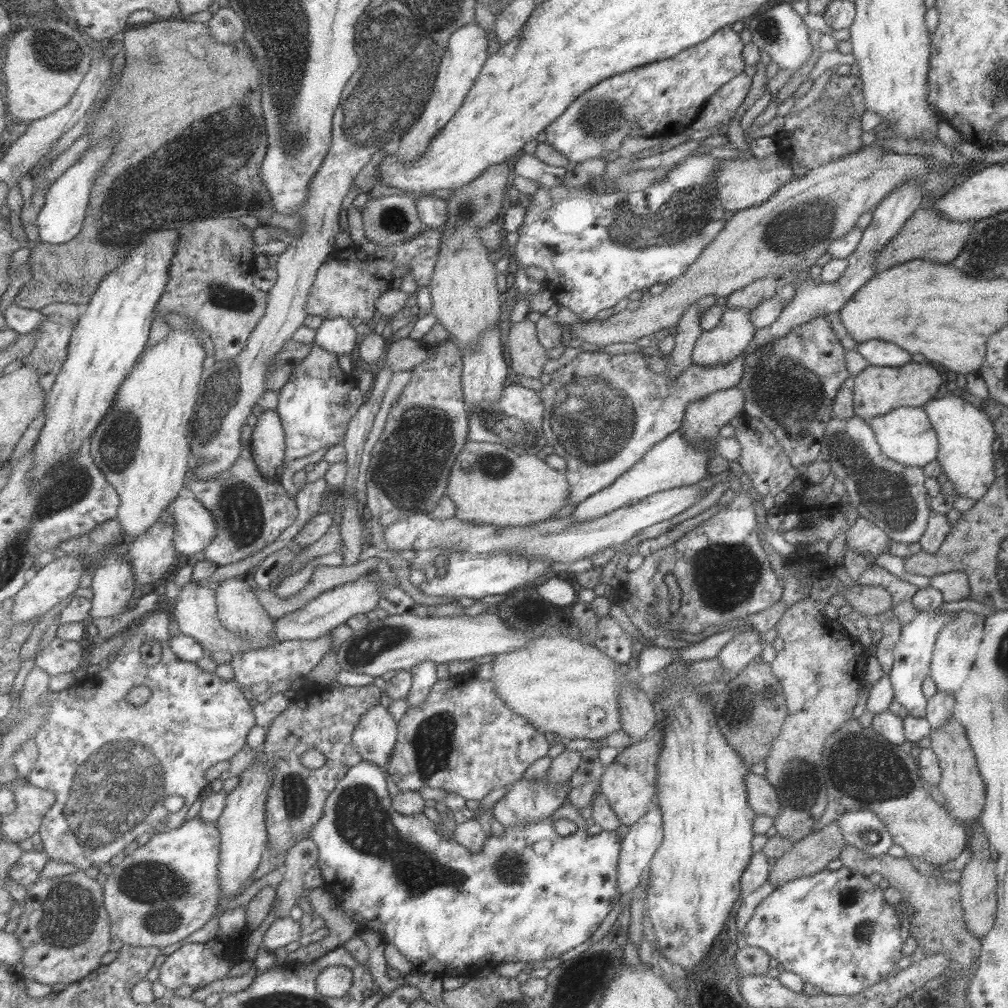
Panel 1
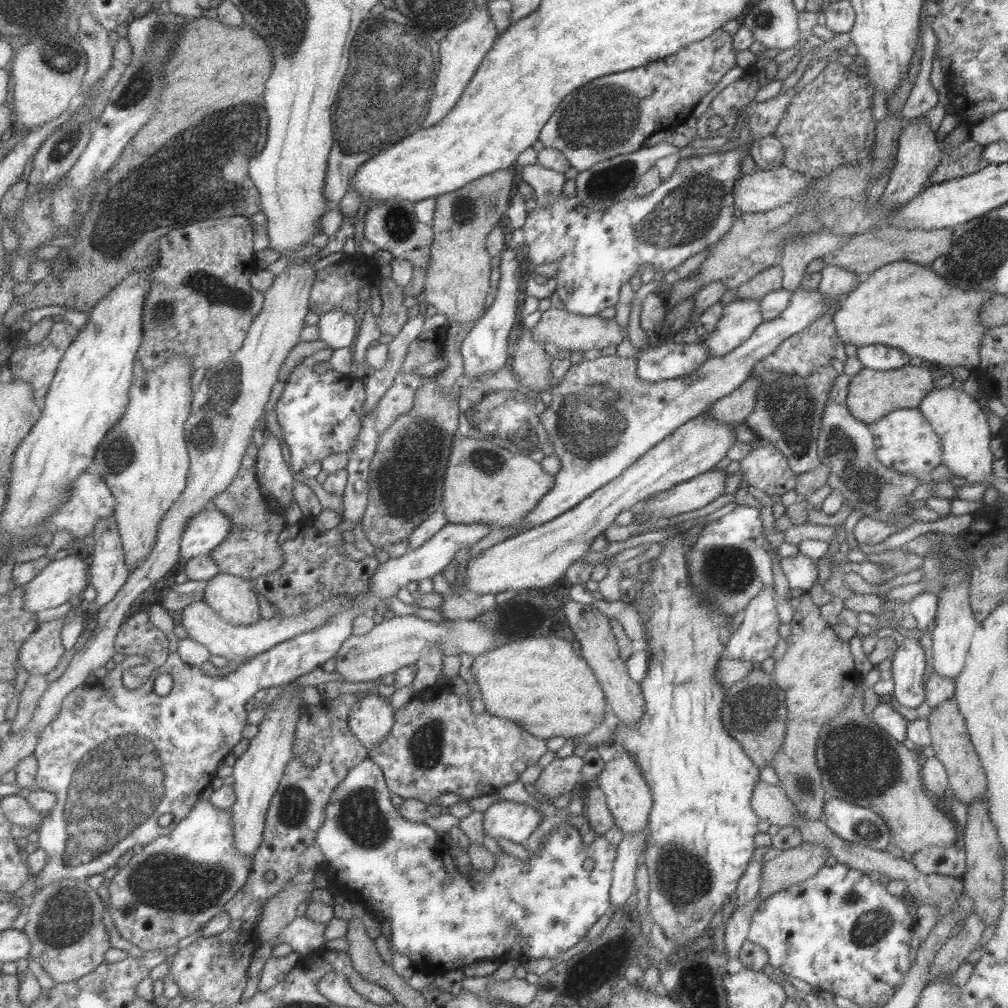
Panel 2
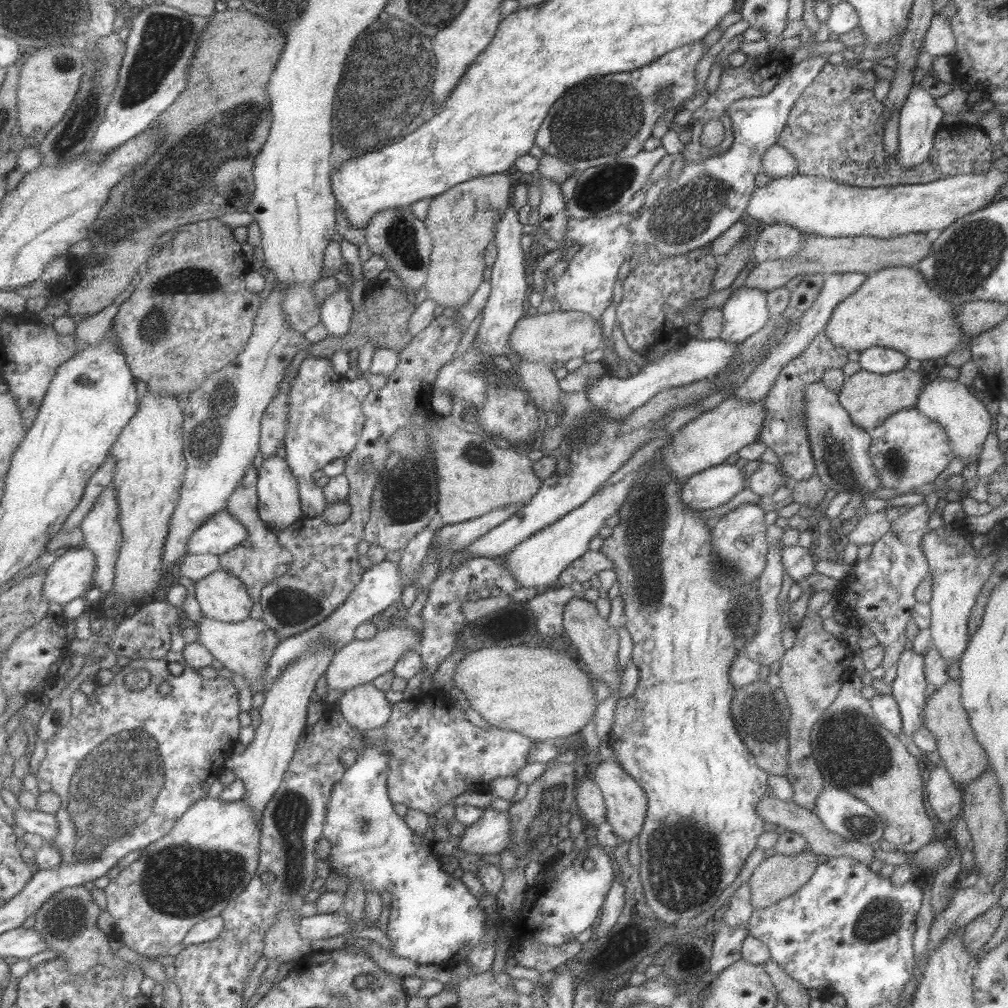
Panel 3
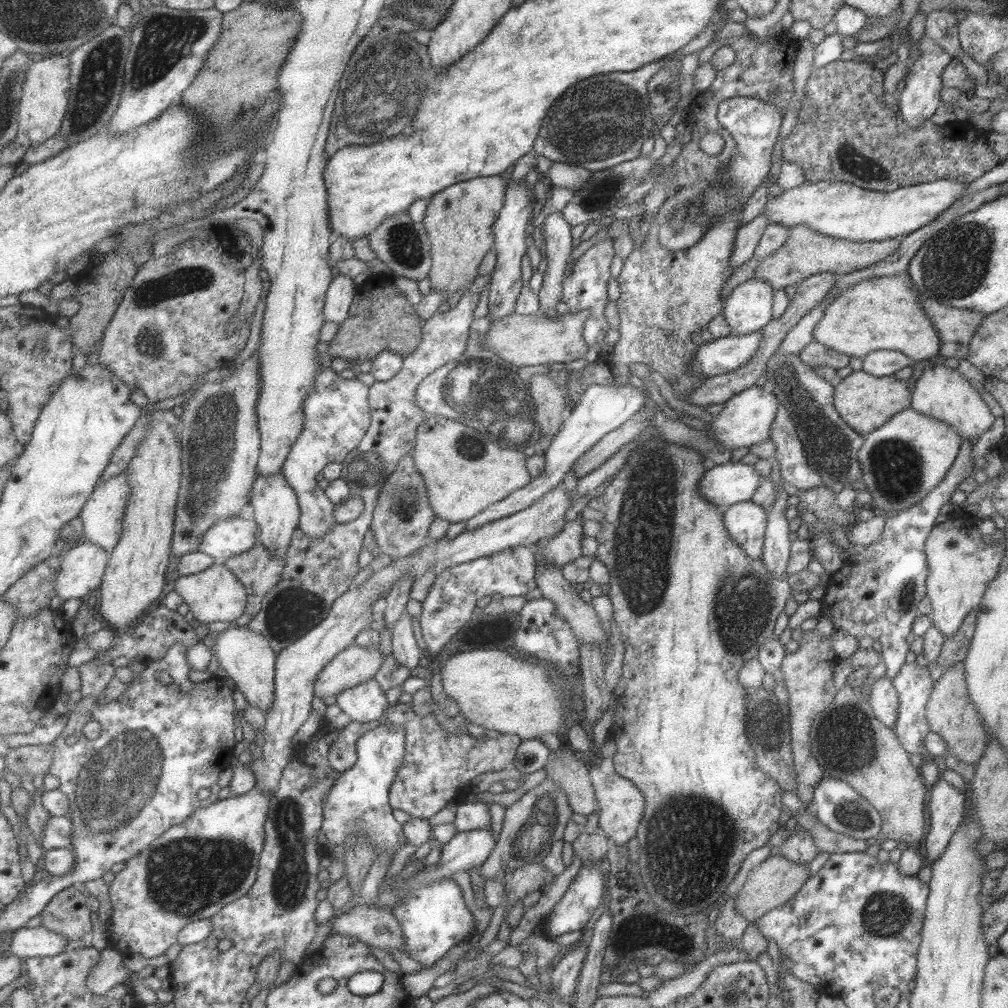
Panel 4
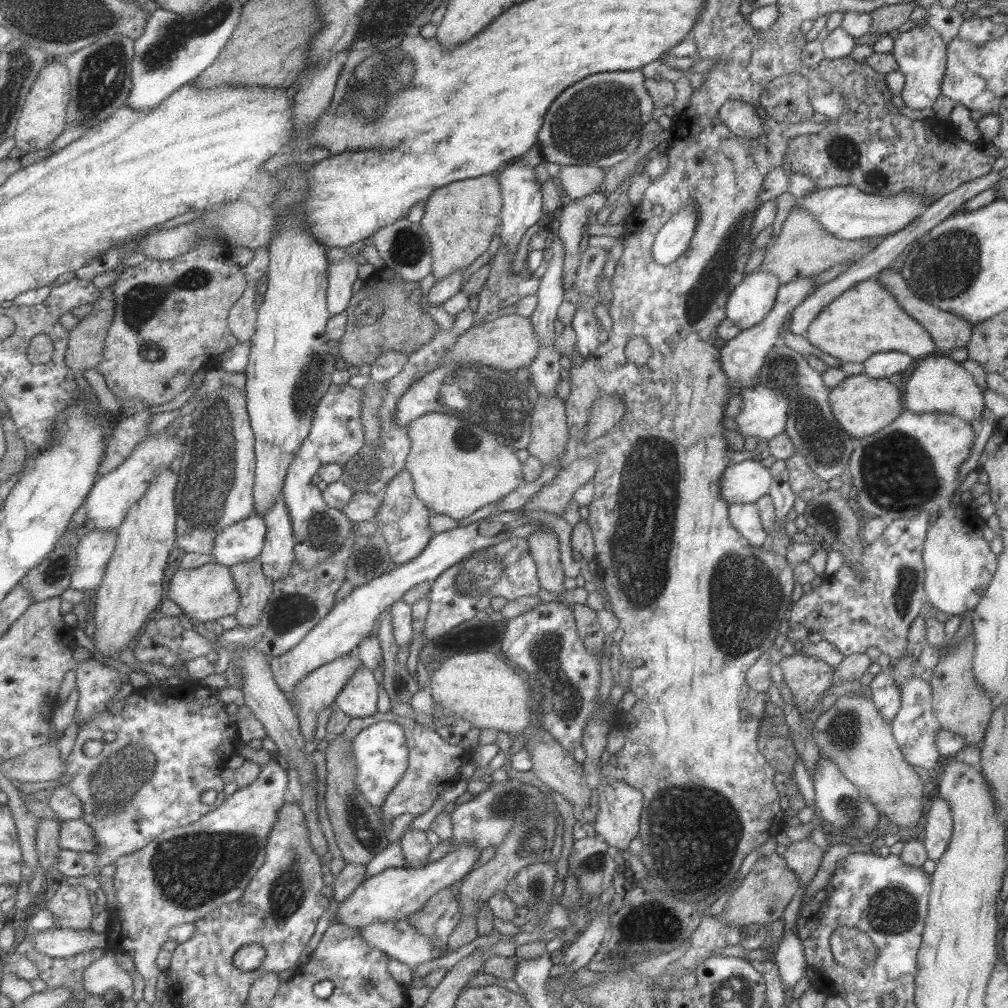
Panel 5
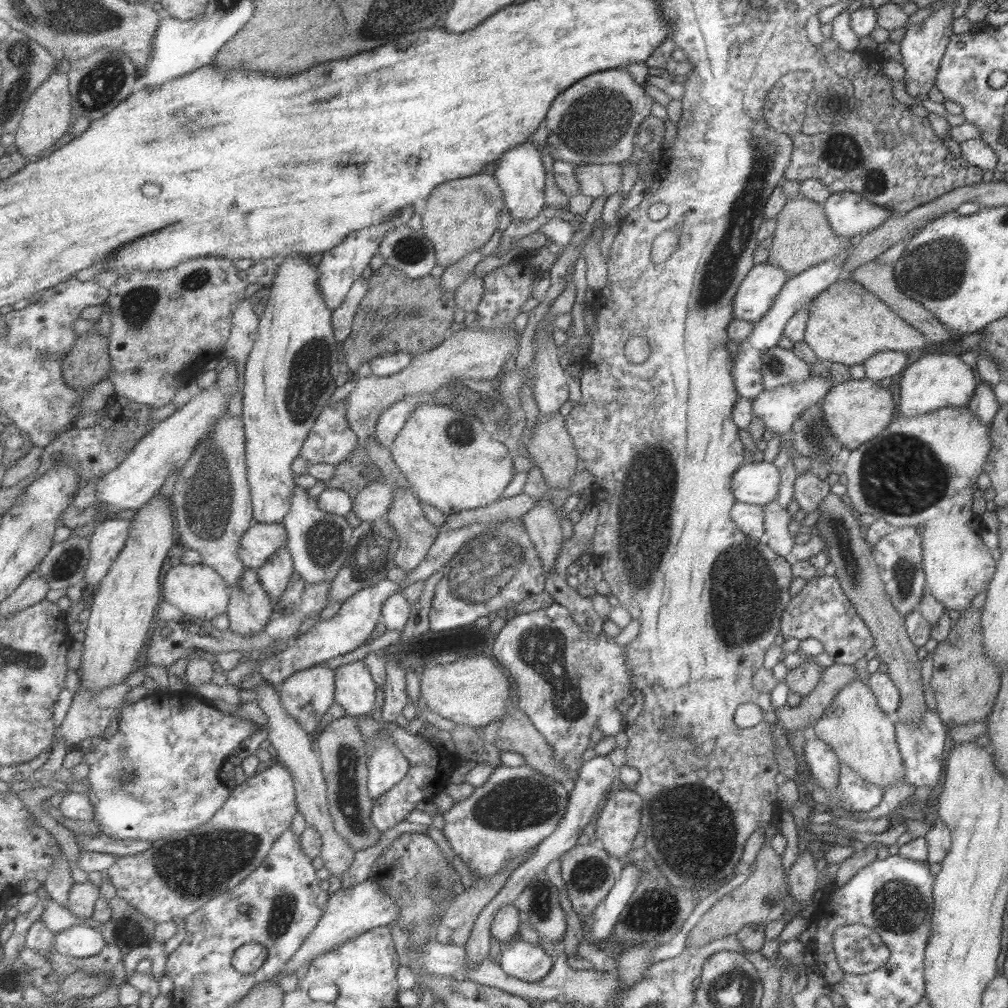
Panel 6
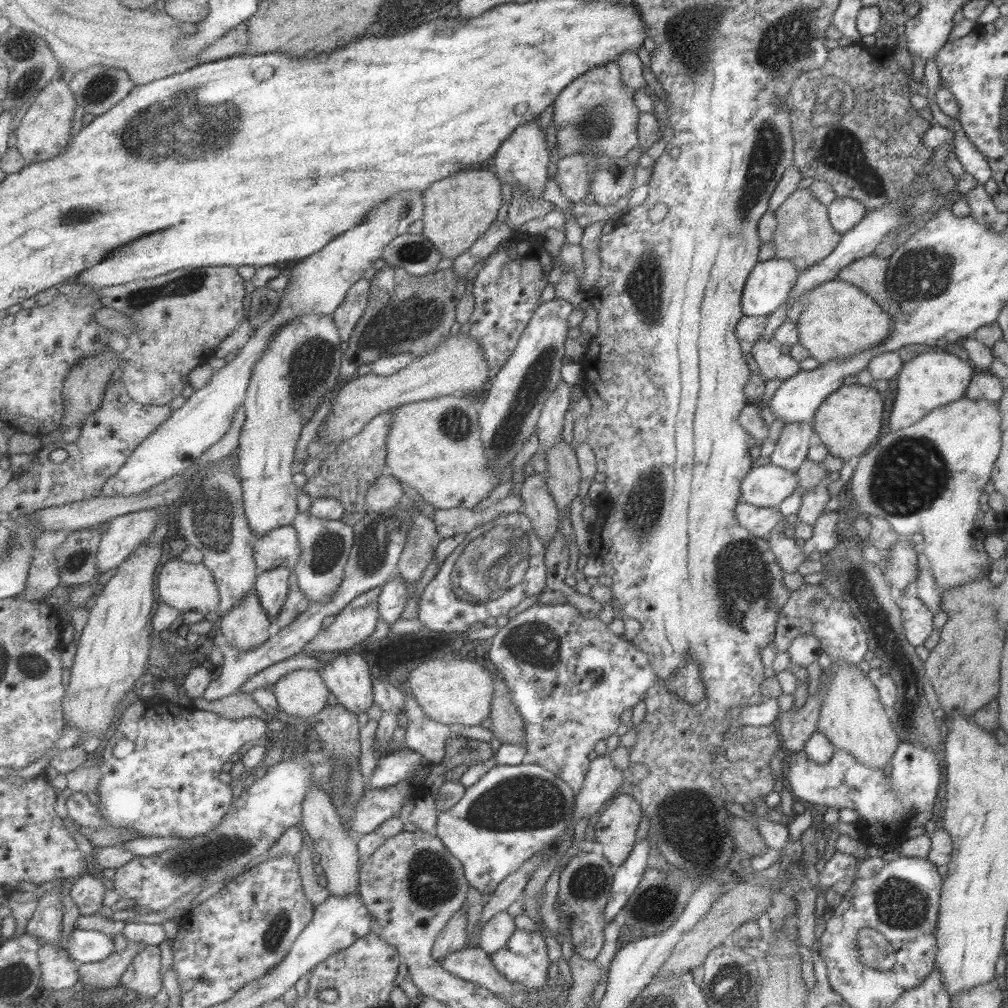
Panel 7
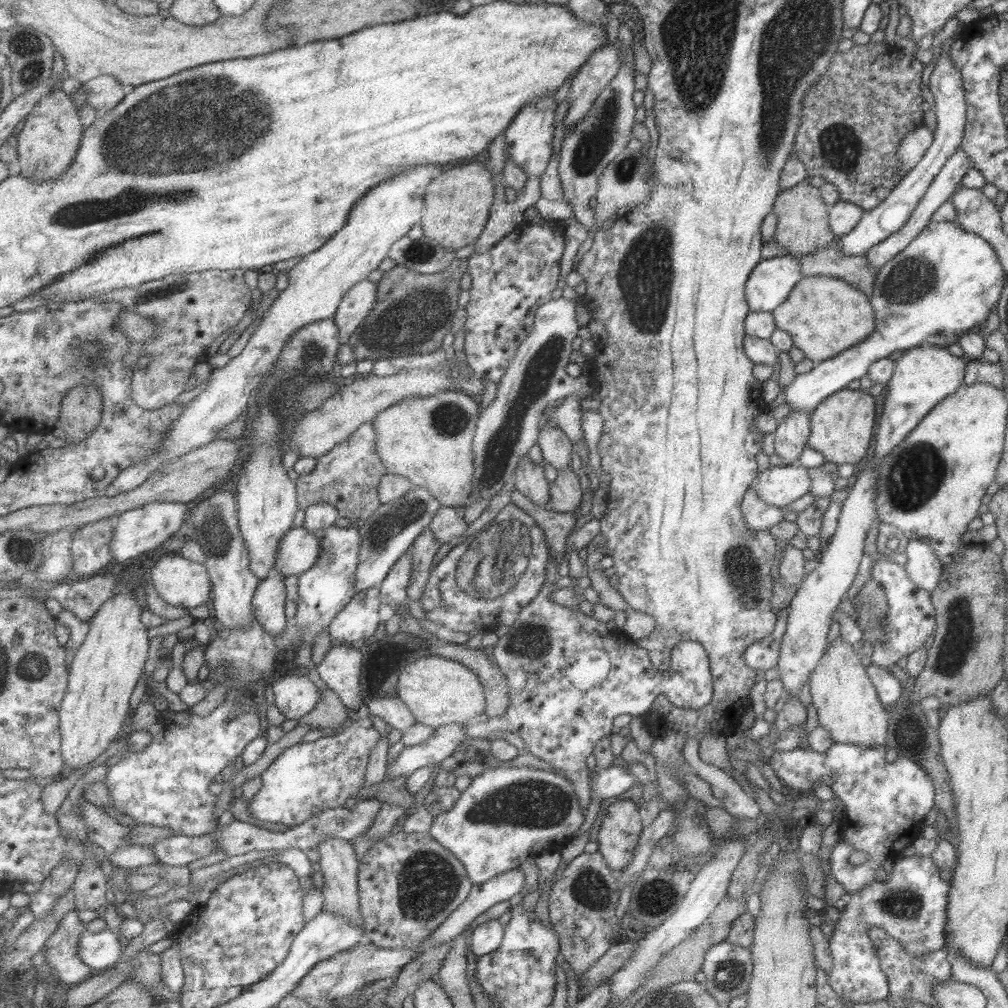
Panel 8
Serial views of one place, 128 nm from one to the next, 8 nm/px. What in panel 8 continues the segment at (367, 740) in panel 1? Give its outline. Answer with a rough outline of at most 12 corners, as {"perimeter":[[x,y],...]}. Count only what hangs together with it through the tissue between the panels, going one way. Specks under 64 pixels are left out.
{"perimeter":[[349,643],[334,645],[314,668],[324,687],[363,714],[363,654]]}

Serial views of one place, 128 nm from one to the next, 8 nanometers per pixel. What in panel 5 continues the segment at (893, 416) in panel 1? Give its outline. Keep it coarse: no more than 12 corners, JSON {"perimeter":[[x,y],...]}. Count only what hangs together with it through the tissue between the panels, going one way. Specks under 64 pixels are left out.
{"perimeter":[[903,409],[857,440],[853,503],[889,523],[937,513],[923,589],[973,610],[997,556],[951,502],[974,430]]}

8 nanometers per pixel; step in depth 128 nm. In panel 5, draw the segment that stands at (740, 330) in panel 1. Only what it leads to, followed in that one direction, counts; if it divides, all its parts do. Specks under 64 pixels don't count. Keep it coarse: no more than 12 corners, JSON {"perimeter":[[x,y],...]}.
{"perimeter":[[761,269],[727,297],[725,316],[740,330],[773,306],[779,281]]}

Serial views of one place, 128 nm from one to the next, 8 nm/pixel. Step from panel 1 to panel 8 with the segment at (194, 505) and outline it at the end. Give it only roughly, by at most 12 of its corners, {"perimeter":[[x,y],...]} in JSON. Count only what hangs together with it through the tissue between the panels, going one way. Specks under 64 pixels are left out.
{"perimeter":[[293,527],[273,574],[301,577],[318,562],[319,538]]}

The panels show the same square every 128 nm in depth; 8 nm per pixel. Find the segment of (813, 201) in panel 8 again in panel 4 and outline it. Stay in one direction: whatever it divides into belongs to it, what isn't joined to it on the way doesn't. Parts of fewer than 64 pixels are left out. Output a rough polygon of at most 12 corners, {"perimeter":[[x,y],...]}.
{"perimeter":[[788,227],[753,277],[773,290],[818,272],[844,275],[899,246]]}

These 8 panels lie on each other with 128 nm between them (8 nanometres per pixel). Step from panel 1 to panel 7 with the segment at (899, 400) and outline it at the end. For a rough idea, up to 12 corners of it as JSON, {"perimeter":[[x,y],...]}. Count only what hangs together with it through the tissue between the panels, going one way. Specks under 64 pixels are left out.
{"perimeter":[[841,385],[814,410],[812,431],[852,462],[875,443],[883,394]]}

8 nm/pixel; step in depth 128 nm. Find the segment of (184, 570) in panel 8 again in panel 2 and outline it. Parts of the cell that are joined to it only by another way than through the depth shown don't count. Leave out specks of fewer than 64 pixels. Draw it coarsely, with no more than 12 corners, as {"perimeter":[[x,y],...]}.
{"perimeter":[[221,572],[201,594],[230,624],[261,620],[254,581]]}

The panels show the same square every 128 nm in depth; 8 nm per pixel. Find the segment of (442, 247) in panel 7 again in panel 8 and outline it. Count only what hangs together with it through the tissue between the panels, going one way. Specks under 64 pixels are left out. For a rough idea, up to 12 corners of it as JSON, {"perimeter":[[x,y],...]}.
{"perimeter":[[483,163],[442,169],[421,223],[441,246],[474,244],[490,222]]}

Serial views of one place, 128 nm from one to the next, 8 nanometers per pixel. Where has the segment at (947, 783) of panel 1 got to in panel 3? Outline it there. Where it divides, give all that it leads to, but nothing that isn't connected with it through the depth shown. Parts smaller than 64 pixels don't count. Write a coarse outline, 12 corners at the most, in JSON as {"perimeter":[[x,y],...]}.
{"perimeter":[[958,678],[924,705],[923,726],[963,789],[988,767]]}

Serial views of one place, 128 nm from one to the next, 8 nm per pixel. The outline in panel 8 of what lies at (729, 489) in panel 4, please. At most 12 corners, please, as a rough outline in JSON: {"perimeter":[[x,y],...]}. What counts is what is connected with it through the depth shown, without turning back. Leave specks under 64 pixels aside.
{"perimeter":[[769,466],[755,489],[764,503],[784,510],[811,488],[808,468]]}

